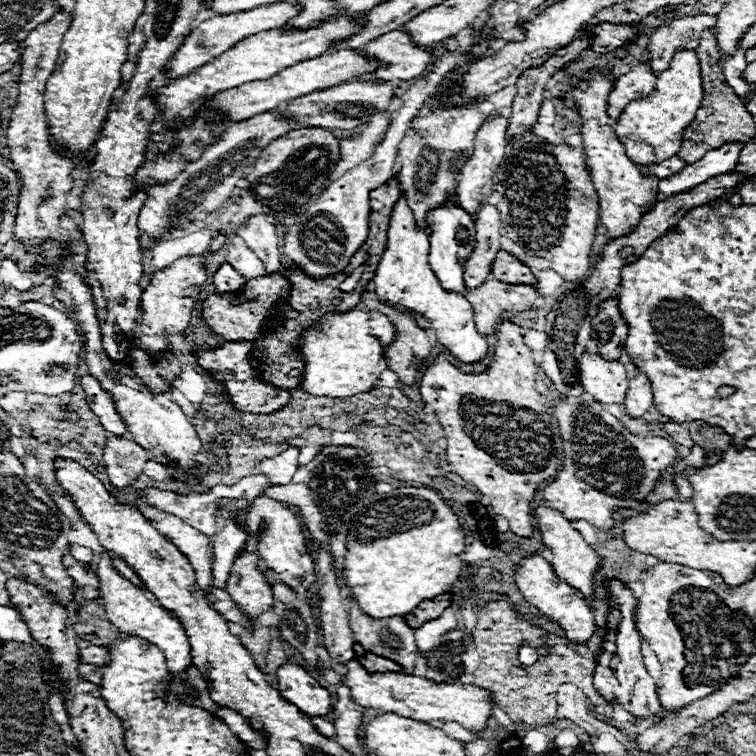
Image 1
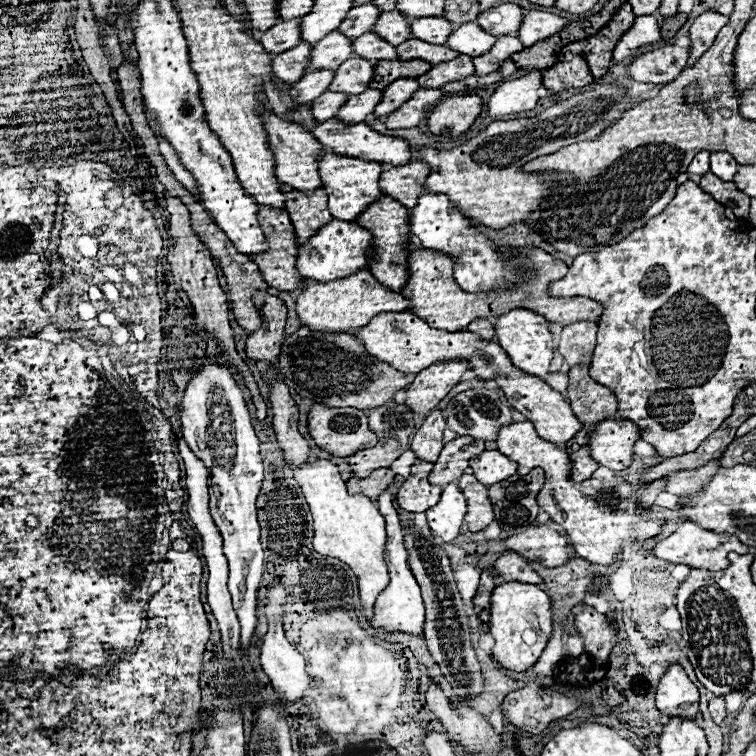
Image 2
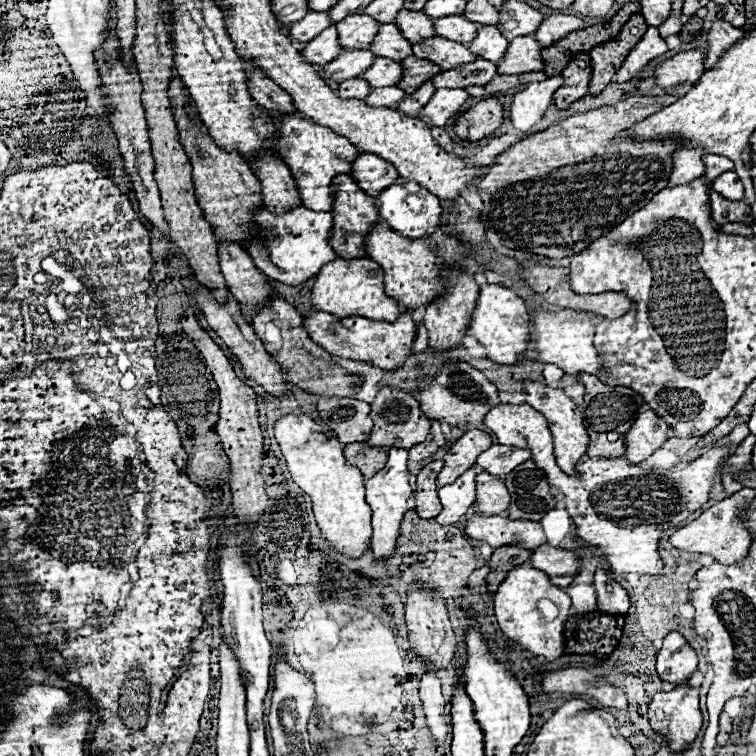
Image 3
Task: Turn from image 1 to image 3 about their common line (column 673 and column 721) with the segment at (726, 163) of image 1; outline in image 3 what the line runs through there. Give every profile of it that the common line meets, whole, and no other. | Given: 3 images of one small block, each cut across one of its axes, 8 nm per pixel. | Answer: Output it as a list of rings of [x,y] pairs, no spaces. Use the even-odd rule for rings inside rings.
[[[724,172],[724,176],[718,176],[712,182],[712,188],[726,200],[732,200],[732,202],[744,200],[744,188],[736,172]]]

